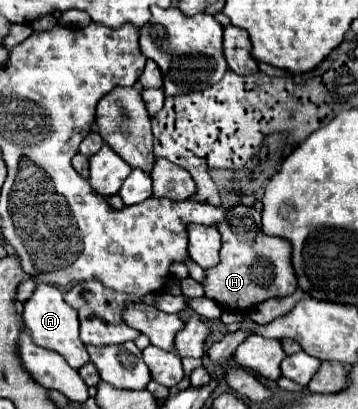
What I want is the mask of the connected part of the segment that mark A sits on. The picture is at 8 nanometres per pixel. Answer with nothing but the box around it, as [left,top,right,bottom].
[22,283,90,369]

